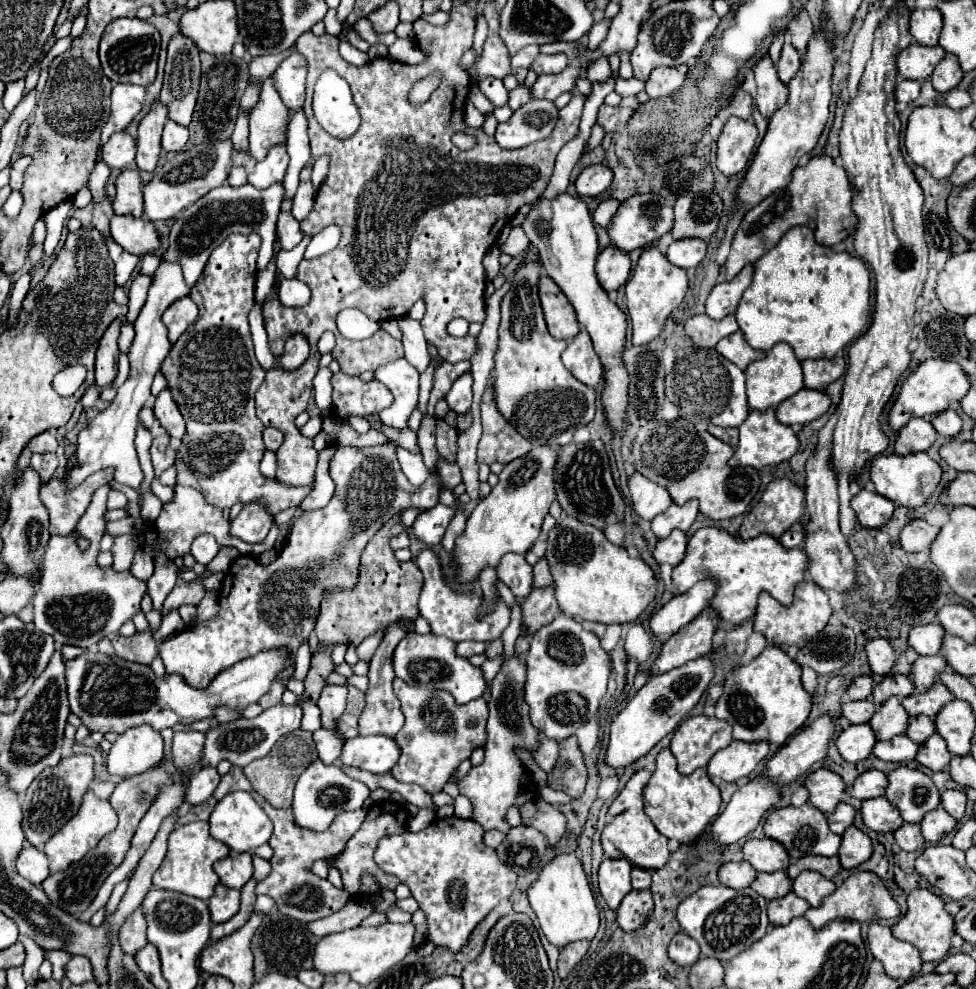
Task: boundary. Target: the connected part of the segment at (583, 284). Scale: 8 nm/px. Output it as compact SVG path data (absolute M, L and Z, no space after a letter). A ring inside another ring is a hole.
M564 192L556 200L536 200L522 228L530 238L530 244L538 248L546 274L566 294L566 298L570 300L570 304L578 314L580 326L588 330L594 342L596 354L604 364L606 386L602 394L602 404L606 408L606 420L614 436L620 438L626 434L628 428L628 420L626 420L628 372L624 372L624 364L620 358L620 350L624 348L626 342L626 316L614 302L610 302L610 298L606 296L606 292L596 280L594 264L598 256L598 240L596 240L596 230L592 224L590 210L580 198L574 198Z

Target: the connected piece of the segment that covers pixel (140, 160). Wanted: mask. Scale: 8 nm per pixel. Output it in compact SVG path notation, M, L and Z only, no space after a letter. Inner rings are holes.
M154 102L152 110L142 118L138 126L138 154L136 164L144 172L154 172L158 166L158 158L162 152L160 138L166 124L166 108L158 102Z

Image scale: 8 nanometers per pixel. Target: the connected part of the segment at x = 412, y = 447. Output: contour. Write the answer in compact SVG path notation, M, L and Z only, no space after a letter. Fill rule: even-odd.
M372 420L372 422L370 422L370 428L378 430L378 432L384 434L390 442L400 444L402 448L406 448L406 450L410 450L410 452L418 452L418 440L416 440L416 432L414 432L414 430L410 430L410 428L394 430L392 426L384 426L382 420Z

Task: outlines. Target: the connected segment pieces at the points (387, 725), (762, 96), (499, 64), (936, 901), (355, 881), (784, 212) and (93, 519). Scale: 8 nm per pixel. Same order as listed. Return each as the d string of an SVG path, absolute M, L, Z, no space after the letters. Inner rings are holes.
M396 620L394 624L390 624L384 632L384 638L378 646L378 650L374 652L372 660L370 660L370 686L366 692L366 708L360 716L360 734L368 736L368 734L384 734L384 736L396 736L398 730L404 726L404 714L400 712L400 702L392 690L392 680L394 680L394 672L392 672L392 652L396 648L396 644L408 634L408 620Z
M764 56L758 64L754 64L752 72L754 72L756 84L758 84L756 106L766 118L770 118L776 112L776 108L780 108L784 104L784 100L788 96L788 88L786 88L786 84L780 82L770 56Z
M490 34L483 45L482 56L476 67L474 84L477 85L482 78L488 76L497 76L499 78L508 74L513 74L516 80L522 84L528 70L526 68L512 69L510 60L511 57L504 40L498 34Z
M912 890L906 900L908 900L908 912L892 926L892 934L898 940L916 946L924 962L942 960L950 950L950 938L954 936L954 918L944 910L942 898L932 894L930 890Z
M382 800L382 802L374 802L370 808L368 808L368 814L366 814L366 820L362 822L360 830L348 840L348 848L342 852L340 860L338 860L338 870L342 877L344 889L350 896L358 896L360 894L360 878L362 874L372 874L376 880L380 880L380 888L382 890L394 890L400 880L396 876L390 876L386 872L380 872L380 868L376 868L376 862L372 860L372 854L376 850L376 844L382 836L386 834L402 834L406 830L406 808L392 802L392 800Z
M828 156L810 158L806 166L796 168L792 172L792 180L784 190L776 190L746 212L732 240L730 256L724 264L726 280L732 280L746 264L754 264L782 238L786 230L798 224L810 226L818 244L834 246L842 242L856 230L856 214L850 208L850 198L852 190L844 168L834 164L834 160Z
M102 486L94 492L84 516L78 520L70 536L52 536L42 562L42 578L34 604L34 624L40 632L50 634L56 644L72 644L90 648L106 636L114 636L124 622L140 612L140 600L146 594L146 582L134 578L130 572L112 572L112 568L98 568L96 556L104 536L106 496L110 488ZM76 538L88 538L90 546L80 550Z

